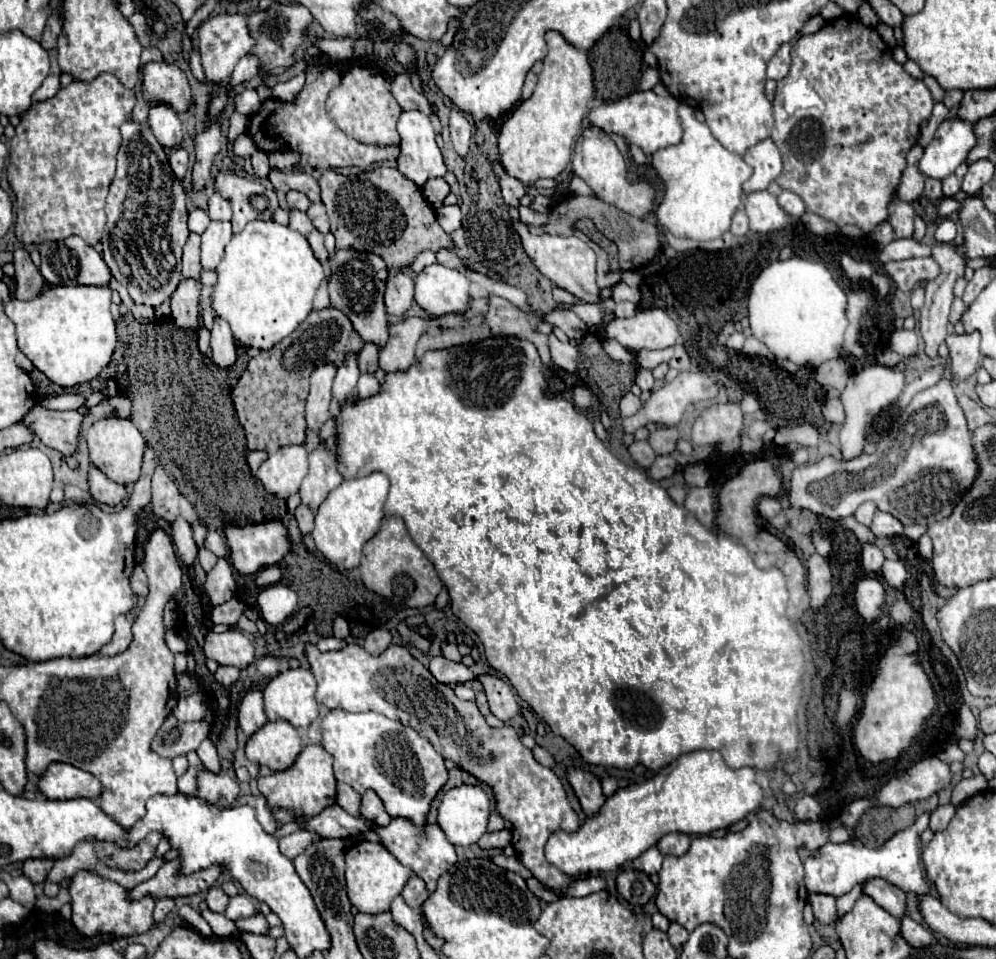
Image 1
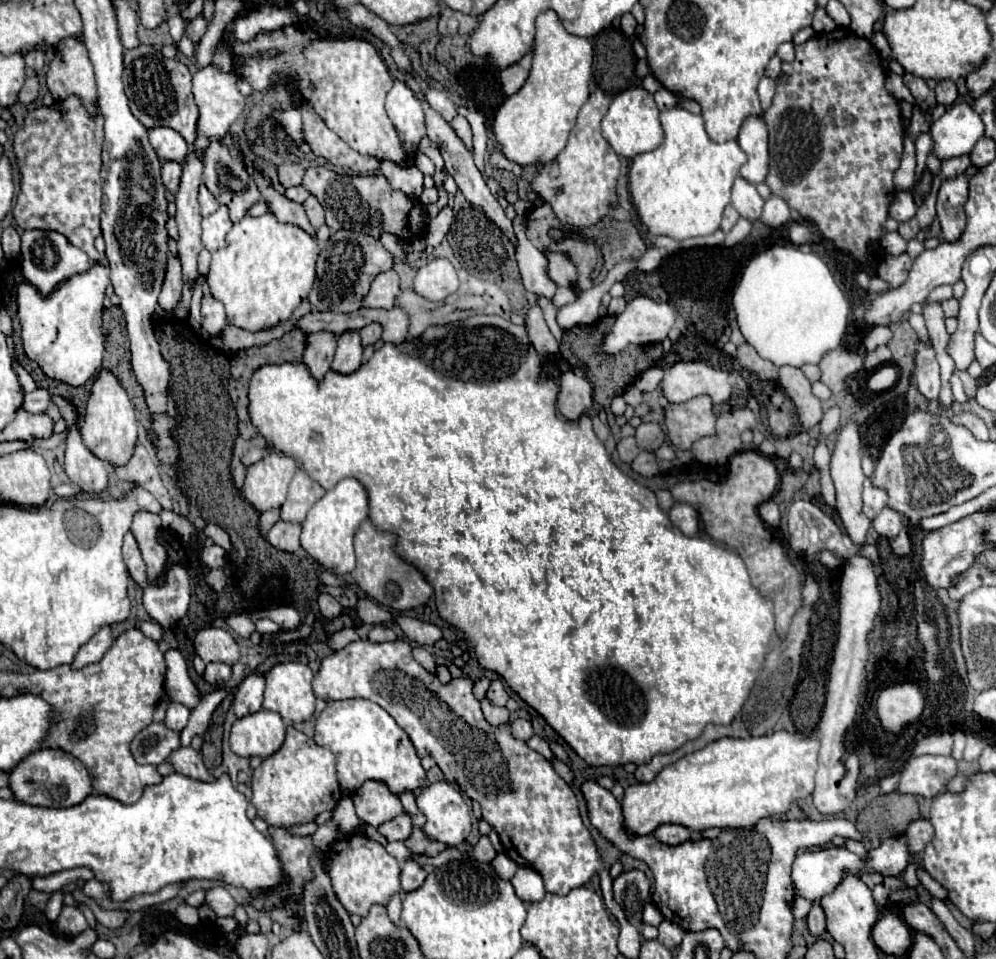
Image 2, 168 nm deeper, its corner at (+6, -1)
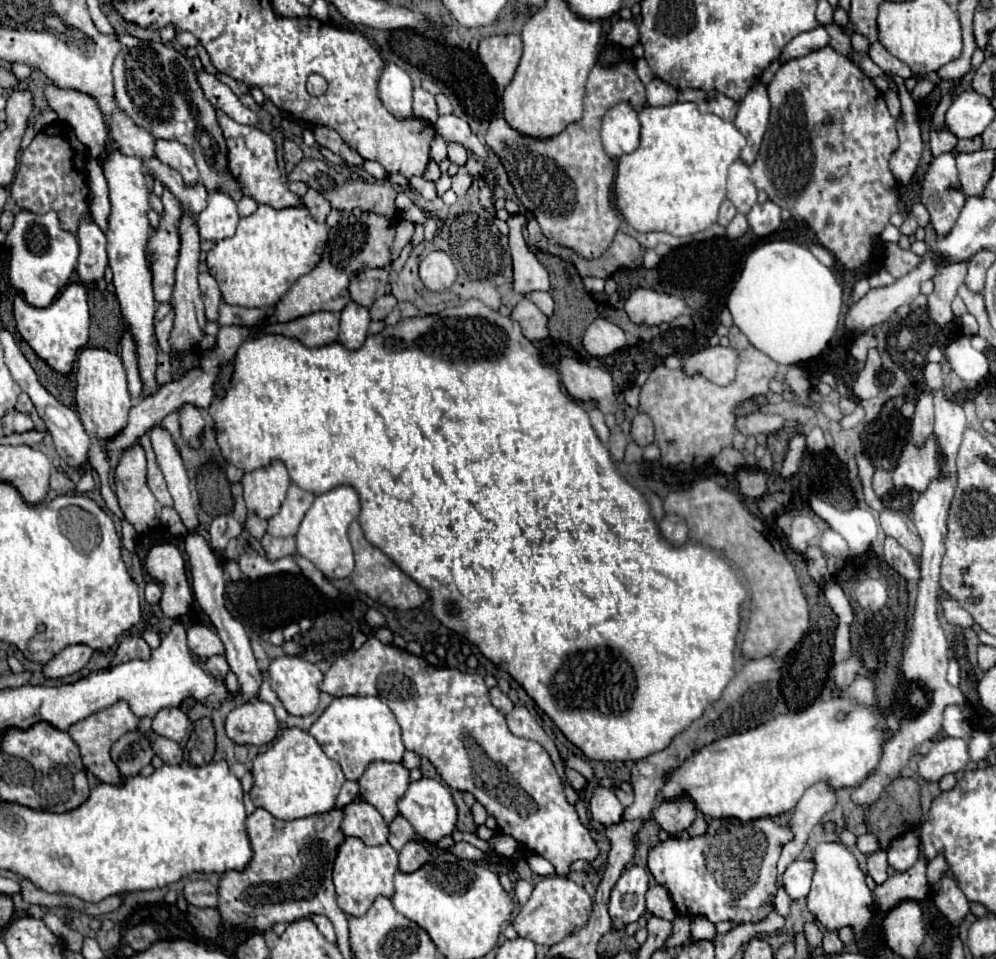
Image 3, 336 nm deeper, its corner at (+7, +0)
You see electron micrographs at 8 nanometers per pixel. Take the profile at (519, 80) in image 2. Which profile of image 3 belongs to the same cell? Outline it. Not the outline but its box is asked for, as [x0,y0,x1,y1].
[478,35,522,87]

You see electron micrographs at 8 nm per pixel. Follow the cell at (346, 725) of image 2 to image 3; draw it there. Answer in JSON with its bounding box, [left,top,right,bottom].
[308,697,406,779]

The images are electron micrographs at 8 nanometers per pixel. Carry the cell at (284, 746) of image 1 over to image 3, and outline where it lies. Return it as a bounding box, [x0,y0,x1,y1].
[226,699,280,745]

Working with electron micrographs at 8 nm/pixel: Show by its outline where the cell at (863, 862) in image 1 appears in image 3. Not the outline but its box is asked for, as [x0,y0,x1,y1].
[782,859,814,901]

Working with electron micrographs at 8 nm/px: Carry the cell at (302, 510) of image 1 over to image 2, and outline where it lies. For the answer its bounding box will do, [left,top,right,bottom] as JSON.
[267,520,301,552]

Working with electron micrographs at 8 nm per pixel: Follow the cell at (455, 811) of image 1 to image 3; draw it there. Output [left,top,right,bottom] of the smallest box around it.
[398,777,458,843]

